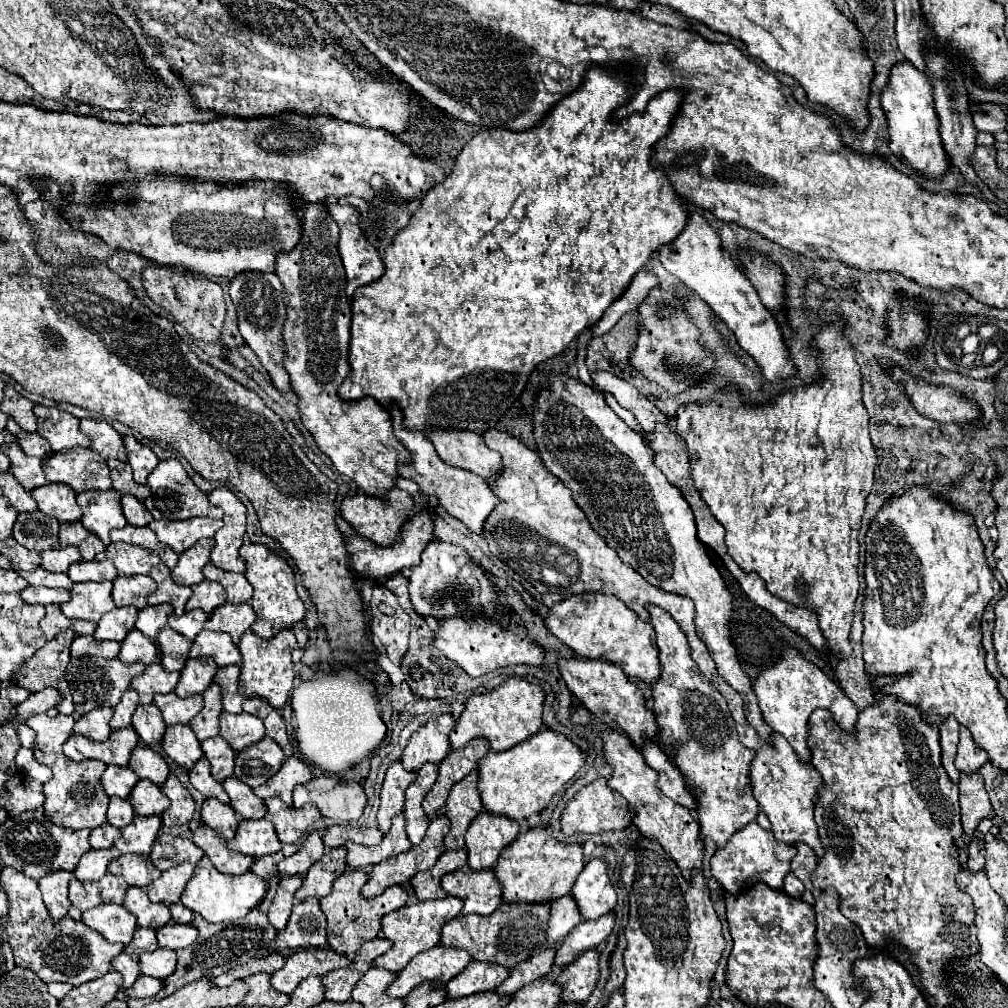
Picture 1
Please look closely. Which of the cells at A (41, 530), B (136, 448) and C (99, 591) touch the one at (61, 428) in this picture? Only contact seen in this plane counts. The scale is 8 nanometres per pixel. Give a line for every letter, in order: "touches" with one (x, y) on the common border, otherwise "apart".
A: apart
B: apart
C: apart

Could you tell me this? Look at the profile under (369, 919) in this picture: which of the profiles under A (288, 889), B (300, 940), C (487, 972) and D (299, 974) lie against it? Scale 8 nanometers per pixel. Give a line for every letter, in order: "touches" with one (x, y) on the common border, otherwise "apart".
A: apart
B: touches (326, 921)
C: apart
D: touches (339, 952)

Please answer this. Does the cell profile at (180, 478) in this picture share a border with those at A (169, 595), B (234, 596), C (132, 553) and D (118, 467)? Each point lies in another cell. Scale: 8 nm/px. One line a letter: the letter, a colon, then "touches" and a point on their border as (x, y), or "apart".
A: apart
B: apart
C: apart
D: touches (149, 492)

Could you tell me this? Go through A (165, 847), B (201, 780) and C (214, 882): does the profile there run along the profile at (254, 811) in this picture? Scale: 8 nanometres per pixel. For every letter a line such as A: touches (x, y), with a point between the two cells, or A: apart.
A: apart
B: touches (226, 792)
C: apart

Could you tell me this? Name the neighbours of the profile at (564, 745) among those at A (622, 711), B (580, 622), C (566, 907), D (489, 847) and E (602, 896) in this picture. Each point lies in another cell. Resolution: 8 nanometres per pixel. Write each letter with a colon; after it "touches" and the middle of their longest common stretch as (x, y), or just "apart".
A: apart
B: apart
C: apart
D: touches (500, 815)
E: apart

